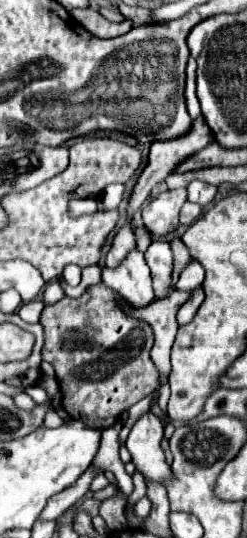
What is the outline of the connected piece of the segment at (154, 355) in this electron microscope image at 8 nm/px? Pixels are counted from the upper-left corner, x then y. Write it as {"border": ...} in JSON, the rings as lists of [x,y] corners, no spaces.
{"border":[[[174,290],[174,294],[170,294],[170,298],[166,298],[166,302],[152,302],[146,308],[132,308],[123,302],[119,302],[121,308],[132,318],[138,318],[142,322],[146,322],[152,332],[154,332],[154,346],[150,350],[150,358],[158,368],[158,390],[156,396],[152,400],[150,412],[154,416],[158,416],[162,422],[168,422],[168,416],[160,410],[160,406],[156,406],[158,402],[158,394],[160,394],[160,386],[168,380],[170,376],[170,348],[174,344],[176,338],[176,330],[178,330],[178,322],[176,322],[176,312],[178,308],[190,298],[192,292],[182,292],[182,290]]]}

